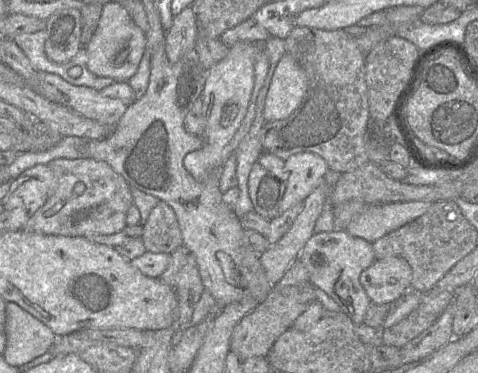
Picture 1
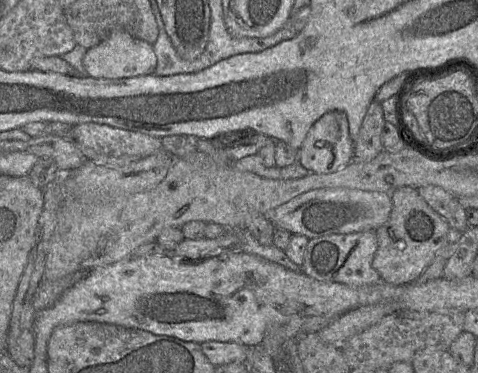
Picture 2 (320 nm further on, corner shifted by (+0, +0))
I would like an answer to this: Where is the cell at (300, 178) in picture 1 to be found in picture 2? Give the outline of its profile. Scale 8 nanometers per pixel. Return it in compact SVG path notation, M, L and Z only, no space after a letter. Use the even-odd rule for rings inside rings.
M329 111L309 129L299 151L298 163L315 174L331 174L342 169L354 159L355 143L349 135L347 117L340 111Z

